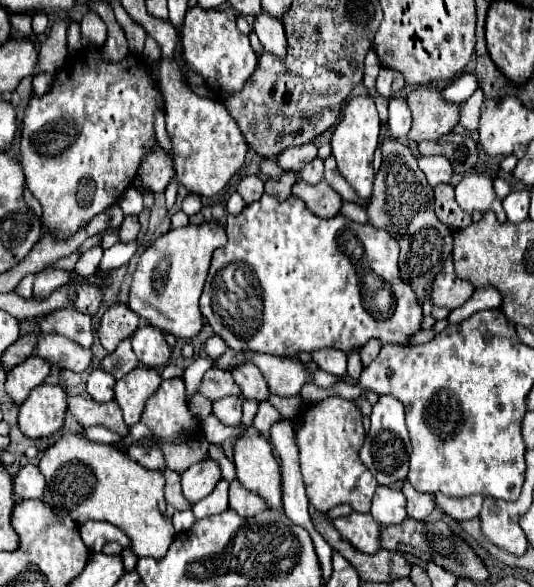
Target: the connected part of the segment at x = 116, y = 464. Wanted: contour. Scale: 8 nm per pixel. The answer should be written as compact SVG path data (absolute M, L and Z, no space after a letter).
M60 433L56 437L56 441L44 451L44 455L40 459L40 471L44 473L46 483L48 483L42 501L52 505L58 515L68 515L78 523L84 523L88 519L108 521L108 523L116 525L118 529L122 529L132 539L132 551L138 557L162 559L166 555L168 547L172 545L172 541L176 537L176 531L174 531L170 517L168 515L164 517L166 481L164 481L162 471L150 471L150 469L142 467L140 463L136 463L134 459L130 459L128 453L122 453L106 443L94 443L94 441L86 439L82 433Z

